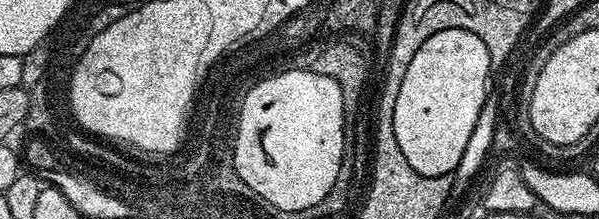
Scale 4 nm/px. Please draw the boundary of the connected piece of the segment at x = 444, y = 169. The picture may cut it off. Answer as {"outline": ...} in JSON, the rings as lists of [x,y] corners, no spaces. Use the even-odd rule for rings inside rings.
{"outline":[[[449,26],[422,42],[422,50],[414,54],[414,62],[410,62],[406,78],[402,78],[398,102],[394,102],[393,116],[394,138],[406,154],[406,162],[410,162],[418,174],[446,176],[455,173],[462,158],[462,150],[466,150],[466,142],[470,142],[470,130],[474,130],[474,122],[478,122],[484,99],[490,95],[488,72],[492,71],[492,63],[482,38],[470,30]]]}

